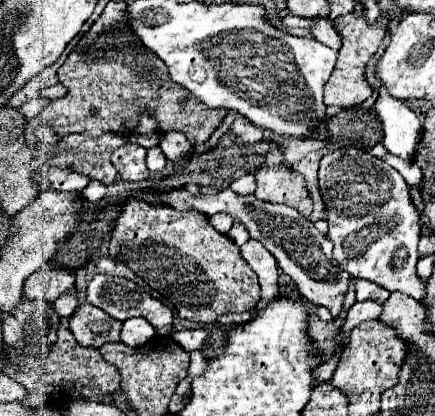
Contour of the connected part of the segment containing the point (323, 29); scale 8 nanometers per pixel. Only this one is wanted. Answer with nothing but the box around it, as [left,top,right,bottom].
[311,18,341,50]

